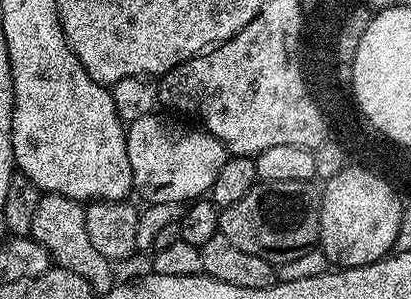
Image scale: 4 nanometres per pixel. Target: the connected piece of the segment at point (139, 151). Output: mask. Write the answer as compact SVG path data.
M157 116L135 119L127 125L127 159L131 159L136 196L141 196L142 202L151 205L181 205L204 198L215 183L215 175L219 175L219 167L223 167L225 162L225 145L204 128L184 129Z

